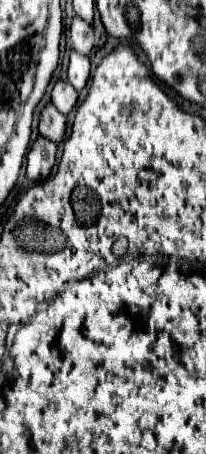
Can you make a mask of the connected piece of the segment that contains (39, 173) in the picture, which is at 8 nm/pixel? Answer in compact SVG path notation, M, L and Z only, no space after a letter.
M38 136L26 156L26 176L34 182L48 178L56 160L56 144Z

